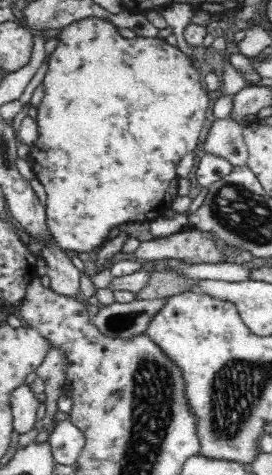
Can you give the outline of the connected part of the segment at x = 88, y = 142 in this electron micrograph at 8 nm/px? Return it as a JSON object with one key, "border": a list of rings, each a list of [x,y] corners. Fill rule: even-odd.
{"border":[[[109,17],[103,18],[82,18],[81,20],[72,22],[67,26],[64,26],[61,29],[61,32],[56,35],[57,37],[57,46],[55,50],[50,54],[50,59],[47,64],[47,72],[45,72],[45,80],[43,80],[43,90],[45,90],[45,94],[43,94],[42,102],[37,111],[33,112],[33,116],[36,120],[36,124],[38,125],[39,138],[37,142],[30,147],[30,159],[31,165],[33,165],[33,170],[35,171],[36,177],[43,183],[45,187],[45,198],[44,198],[44,207],[45,207],[45,230],[44,233],[29,233],[26,232],[25,235],[28,238],[26,240],[26,245],[29,247],[29,250],[33,252],[37,257],[41,255],[44,249],[47,248],[59,248],[61,251],[66,250],[75,250],[75,252],[81,252],[81,254],[87,254],[87,252],[93,252],[93,250],[97,250],[100,248],[102,244],[107,244],[109,242],[109,238],[111,238],[111,229],[116,226],[121,226],[121,224],[125,224],[125,222],[135,222],[135,221],[154,221],[156,218],[163,217],[164,213],[168,210],[169,206],[173,202],[173,200],[178,196],[177,188],[178,188],[178,175],[177,175],[177,166],[183,162],[183,158],[185,156],[189,156],[195,148],[197,148],[197,144],[199,144],[199,134],[201,134],[201,130],[203,130],[203,124],[207,122],[207,112],[209,112],[209,108],[211,108],[211,98],[207,95],[207,88],[204,83],[204,74],[202,73],[201,67],[199,67],[199,63],[193,60],[193,56],[187,56],[183,50],[179,49],[179,47],[171,46],[167,44],[165,40],[160,40],[156,38],[145,38],[145,37],[135,37],[133,39],[127,39],[121,36],[121,32],[119,32],[119,25],[113,21],[113,19]]]}

